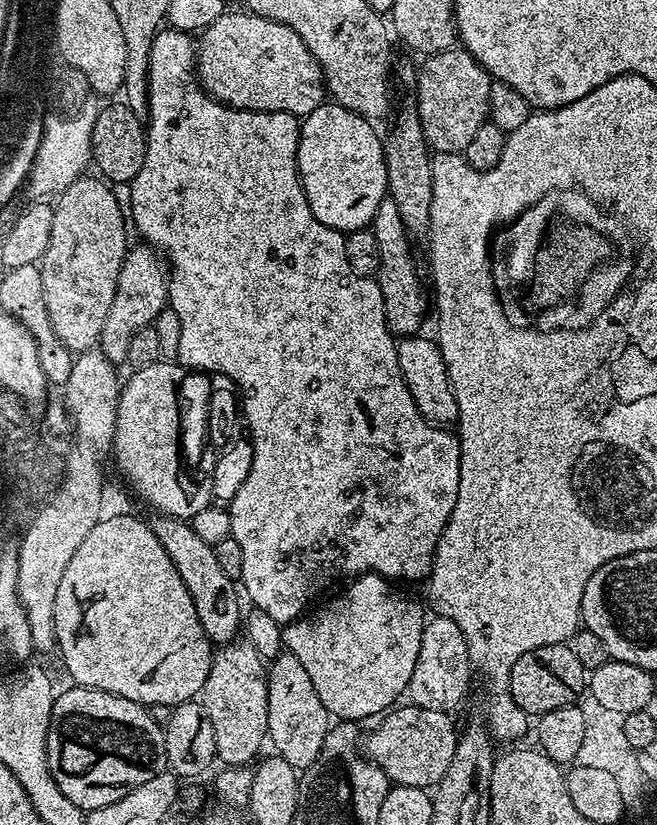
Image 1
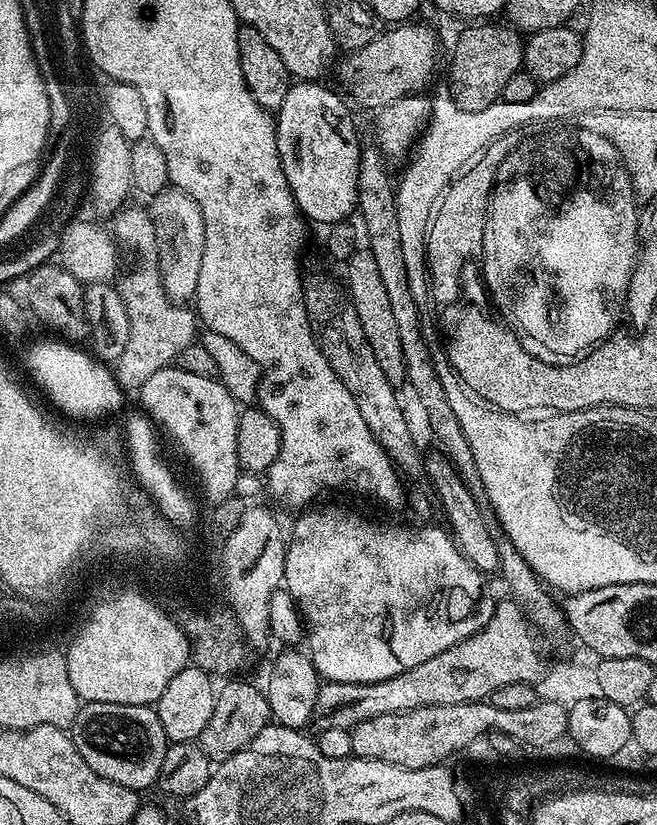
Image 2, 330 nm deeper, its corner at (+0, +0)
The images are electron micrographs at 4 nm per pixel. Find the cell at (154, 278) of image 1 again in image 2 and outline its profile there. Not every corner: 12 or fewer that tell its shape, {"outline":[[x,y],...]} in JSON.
{"outline":[[171,186],[151,197],[164,293],[196,295],[206,226],[198,202]]}

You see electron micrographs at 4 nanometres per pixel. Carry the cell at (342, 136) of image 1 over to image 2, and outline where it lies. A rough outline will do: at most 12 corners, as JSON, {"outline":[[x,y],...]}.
{"outline":[[320,82],[275,113],[286,182],[313,225],[357,211],[362,141]]}

